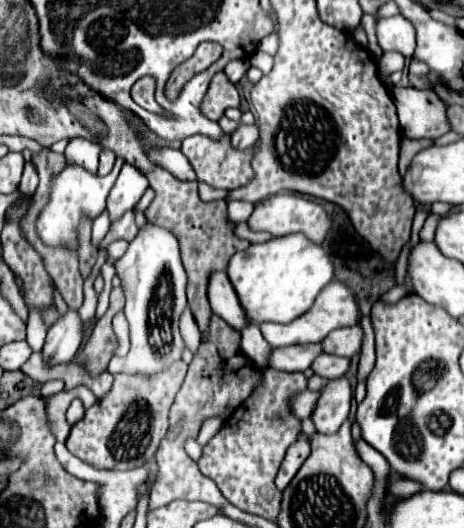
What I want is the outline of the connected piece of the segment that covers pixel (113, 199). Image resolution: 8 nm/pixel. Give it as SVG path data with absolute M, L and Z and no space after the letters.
M124 163L122 171L108 195L106 209L110 213L110 219L116 221L116 219L120 219L120 215L124 211L130 211L140 201L146 187L148 187L146 175L138 167Z

